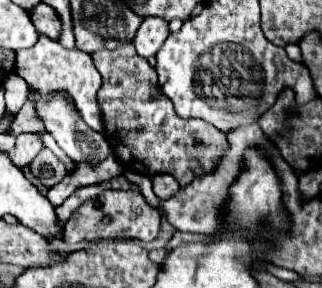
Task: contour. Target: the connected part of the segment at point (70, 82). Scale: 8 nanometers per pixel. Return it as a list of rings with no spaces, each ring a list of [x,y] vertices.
[[[40,37],[38,43],[26,51],[16,53],[16,71],[18,75],[36,91],[50,93],[56,89],[64,89],[70,93],[85,123],[94,131],[105,134],[103,118],[97,101],[100,89],[100,73],[96,71],[92,57],[78,49],[64,49],[60,43],[50,41],[48,37]]]

